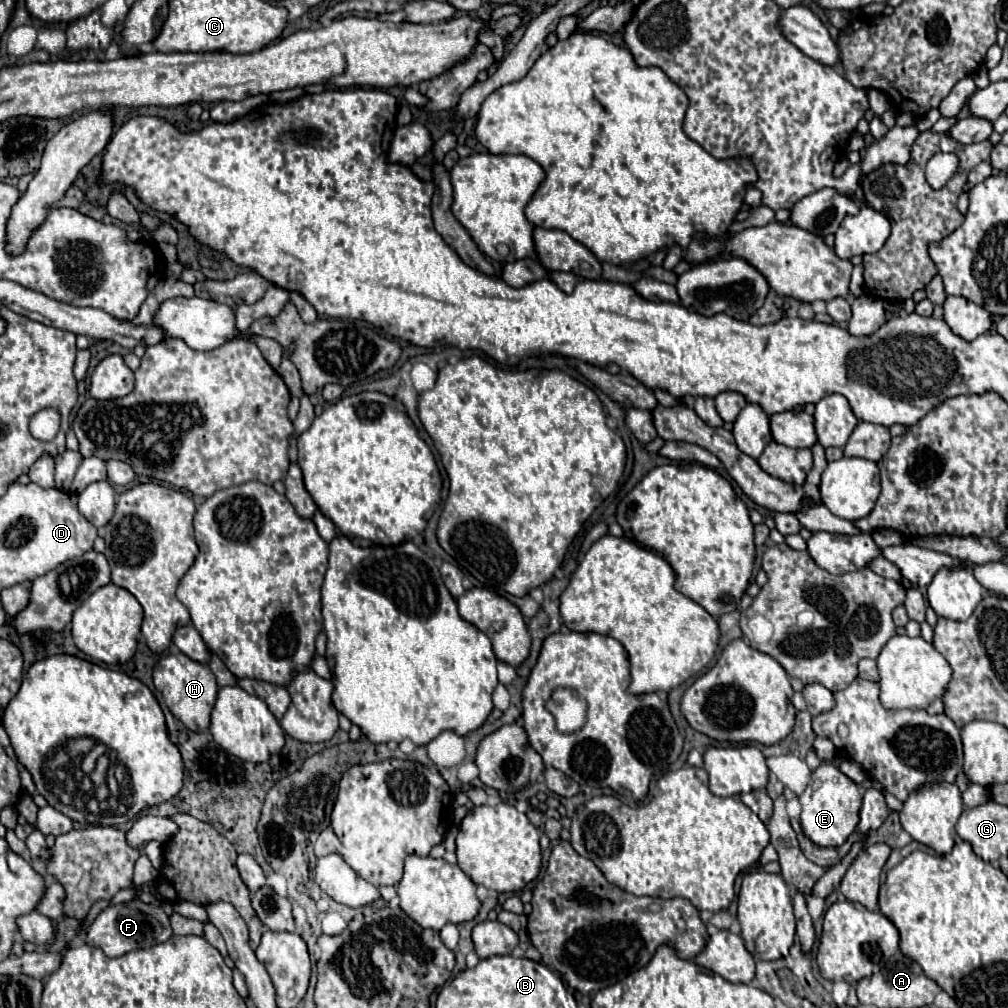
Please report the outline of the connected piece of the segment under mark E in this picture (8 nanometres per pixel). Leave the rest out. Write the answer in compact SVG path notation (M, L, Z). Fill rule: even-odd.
M823 762L809 778L809 784L805 792L799 796L799 802L803 806L801 810L801 828L803 834L821 848L841 846L849 838L849 834L857 828L859 822L859 810L861 810L861 792L859 786L849 780L843 772L839 772L837 766Z

